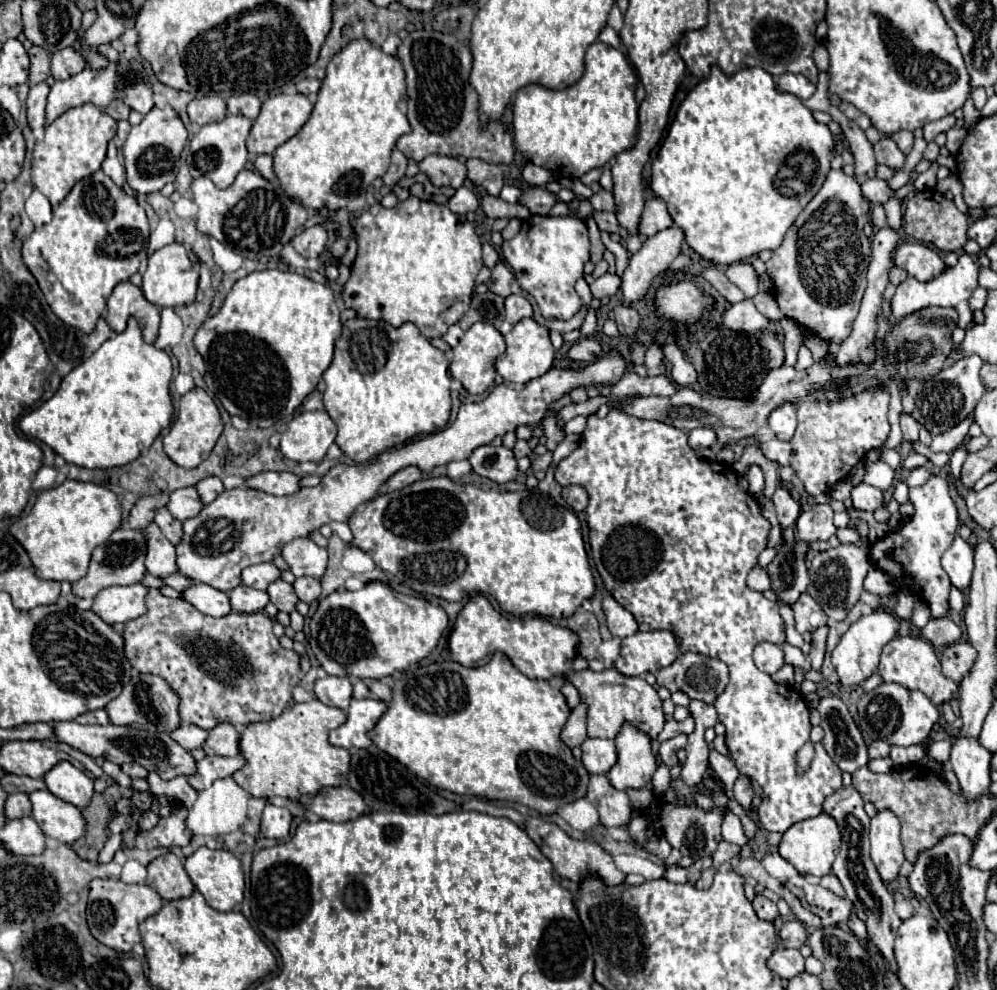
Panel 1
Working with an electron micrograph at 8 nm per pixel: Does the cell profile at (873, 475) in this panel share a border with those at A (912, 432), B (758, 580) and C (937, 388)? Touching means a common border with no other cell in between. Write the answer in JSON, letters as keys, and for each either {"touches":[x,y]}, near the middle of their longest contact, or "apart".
{"A":"apart","B":"apart","C":"apart"}

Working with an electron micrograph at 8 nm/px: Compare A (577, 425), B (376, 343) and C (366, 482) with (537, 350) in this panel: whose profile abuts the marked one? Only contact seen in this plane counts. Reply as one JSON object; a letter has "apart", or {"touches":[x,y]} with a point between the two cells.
{"A":"apart","B":"apart","C":{"touches":[529,380]}}

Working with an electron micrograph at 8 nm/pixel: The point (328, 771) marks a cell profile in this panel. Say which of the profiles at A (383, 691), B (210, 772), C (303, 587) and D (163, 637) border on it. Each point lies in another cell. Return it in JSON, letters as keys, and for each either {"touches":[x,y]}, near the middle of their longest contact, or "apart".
{"A":"apart","B":{"touches":[241,766]},"C":"apart","D":{"touches":[269,718]}}

